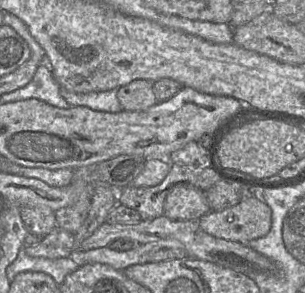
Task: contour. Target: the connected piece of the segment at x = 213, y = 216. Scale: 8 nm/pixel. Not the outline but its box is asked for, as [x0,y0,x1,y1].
[198,196,272,244]

